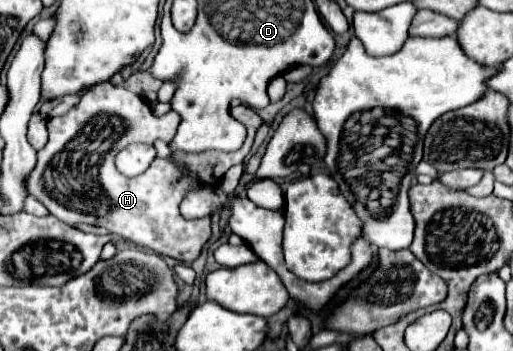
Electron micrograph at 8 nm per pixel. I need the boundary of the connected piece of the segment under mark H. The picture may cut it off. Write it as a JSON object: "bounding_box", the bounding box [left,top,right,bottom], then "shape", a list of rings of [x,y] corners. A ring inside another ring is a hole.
{"bounding_box":[25,83,263,263],"shape":[[[95,83],[83,89],[83,95],[75,107],[65,115],[49,119],[49,141],[37,151],[37,165],[25,179],[25,189],[31,197],[41,201],[51,215],[67,225],[99,225],[111,233],[153,249],[161,255],[175,257],[181,263],[191,263],[199,257],[203,245],[211,235],[209,219],[183,219],[179,203],[187,189],[199,183],[217,185],[225,171],[247,157],[255,131],[263,125],[263,119],[247,105],[231,107],[231,115],[247,127],[245,147],[226,153],[205,151],[197,154],[173,152],[175,161],[187,165],[187,173],[181,173],[171,161],[155,159],[153,165],[139,177],[125,177],[115,169],[115,155],[129,143],[153,143],[163,139],[169,145],[176,134],[181,117],[169,111],[163,117],[153,117],[151,107],[135,93],[115,87],[111,83]],[[223,169],[223,175],[217,171]]]}

